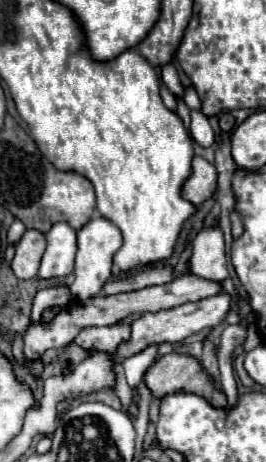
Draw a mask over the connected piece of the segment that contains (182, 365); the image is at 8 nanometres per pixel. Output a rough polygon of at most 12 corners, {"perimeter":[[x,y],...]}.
{"perimeter":[[171,352],[145,374],[153,396],[175,390],[227,406],[199,360]]}

